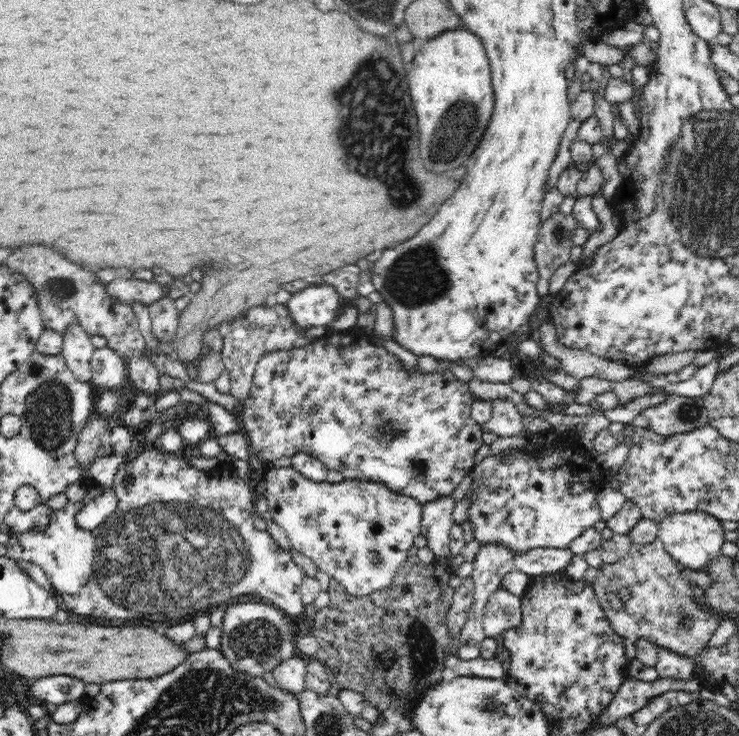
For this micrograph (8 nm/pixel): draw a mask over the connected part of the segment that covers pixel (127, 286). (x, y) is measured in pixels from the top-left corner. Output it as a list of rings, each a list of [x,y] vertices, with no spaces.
[[[116,278],[106,285],[106,289],[112,297],[116,297],[123,303],[132,303],[136,300],[136,302],[142,302],[147,306],[167,296],[162,287],[153,281]]]

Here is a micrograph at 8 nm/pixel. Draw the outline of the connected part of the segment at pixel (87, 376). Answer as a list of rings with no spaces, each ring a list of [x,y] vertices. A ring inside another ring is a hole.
[[[68,327],[63,335],[61,355],[76,379],[86,384],[93,384],[91,361],[95,348],[91,337],[79,327]]]

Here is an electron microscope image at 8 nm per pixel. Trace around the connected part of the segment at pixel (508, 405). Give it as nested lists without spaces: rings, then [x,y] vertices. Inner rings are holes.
[[[498,400],[492,403],[492,416],[481,425],[480,433],[498,434],[499,437],[512,438],[525,430],[520,410],[510,401]]]

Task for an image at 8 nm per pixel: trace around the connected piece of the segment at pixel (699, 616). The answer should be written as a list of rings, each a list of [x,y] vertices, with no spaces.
[[[658,538],[644,545],[633,542],[624,558],[613,563],[603,563],[598,568],[596,579],[591,585],[606,619],[614,631],[624,638],[624,655],[627,660],[631,661],[635,657],[634,641],[638,637],[646,637],[657,647],[666,647],[693,658],[695,654],[704,652],[708,639],[720,624],[718,623],[720,616],[710,613],[698,603],[697,589],[690,582],[684,582],[680,578],[681,569],[681,566],[665,551],[663,542]]]

